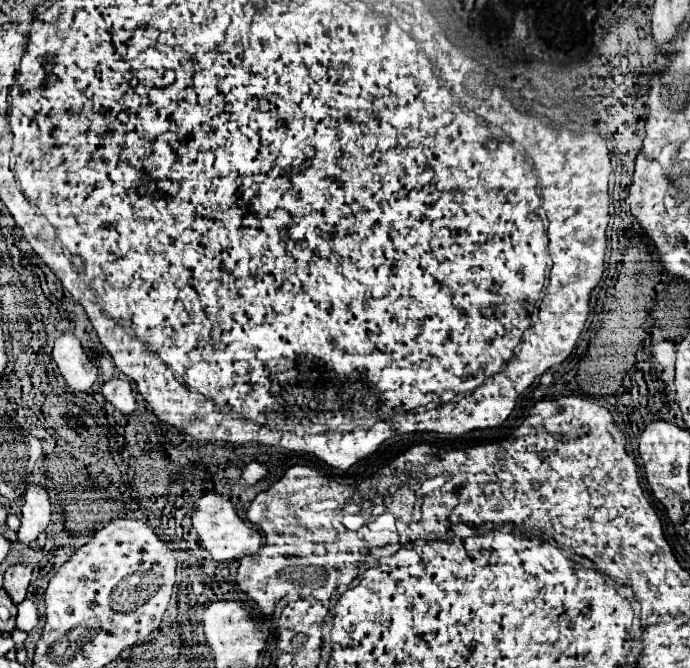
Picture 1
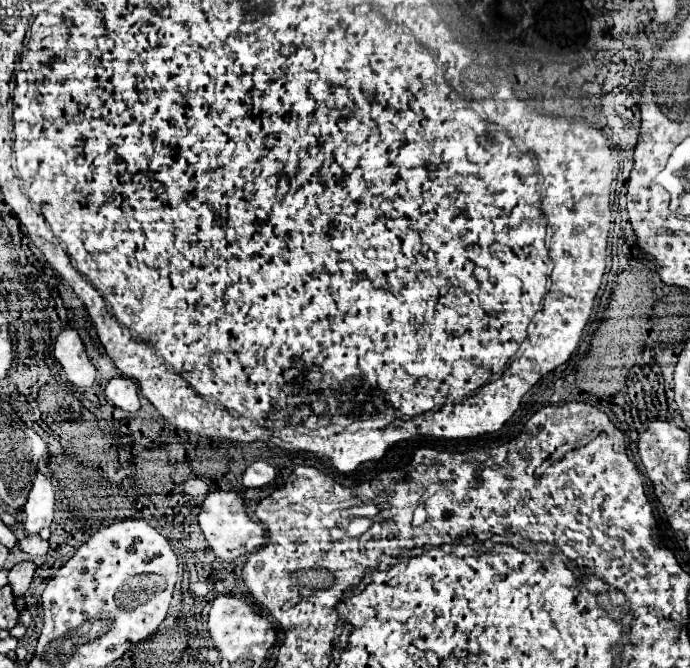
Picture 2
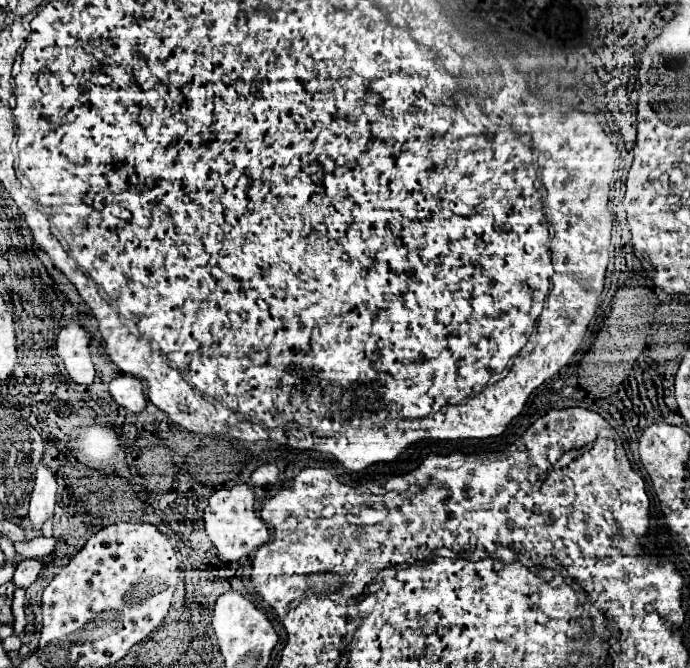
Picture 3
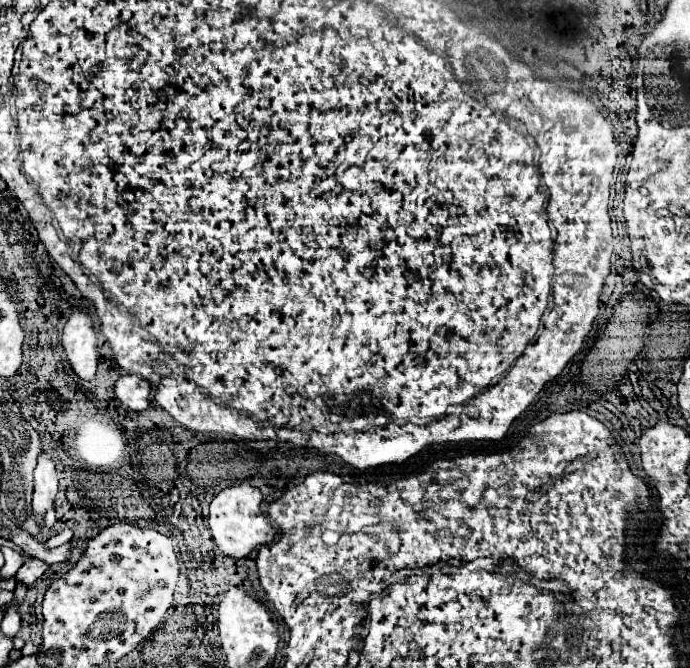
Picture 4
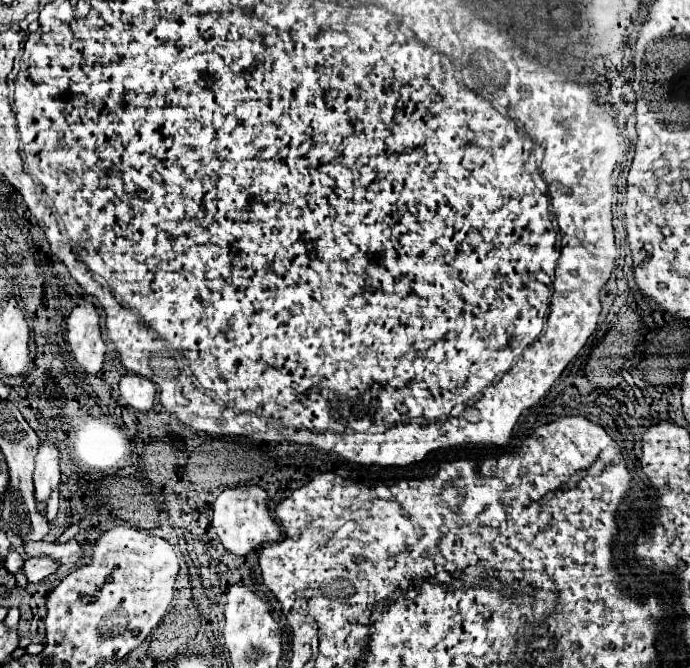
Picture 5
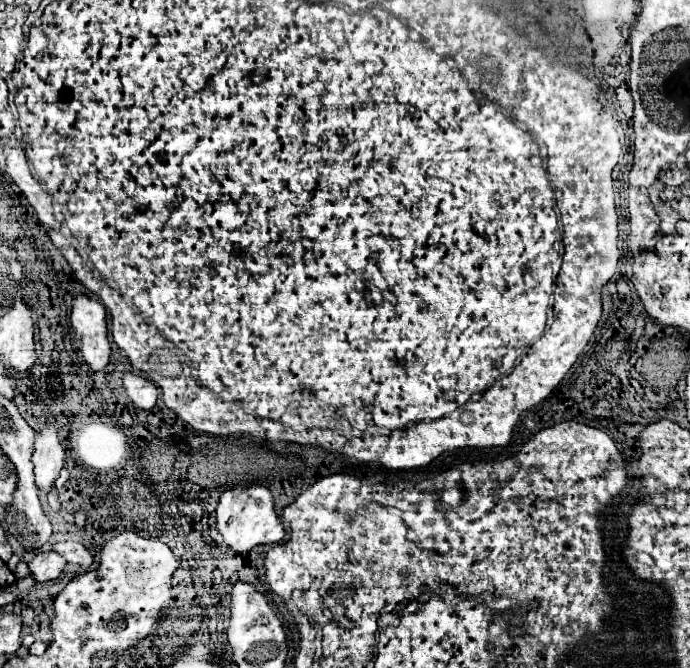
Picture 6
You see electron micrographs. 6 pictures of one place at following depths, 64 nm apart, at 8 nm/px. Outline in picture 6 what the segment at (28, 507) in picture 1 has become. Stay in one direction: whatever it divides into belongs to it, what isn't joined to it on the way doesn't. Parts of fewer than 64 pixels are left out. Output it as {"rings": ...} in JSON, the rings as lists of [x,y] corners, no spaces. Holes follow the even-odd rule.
{"rings":[[[46,424],[40,430],[40,434],[36,436],[32,462],[34,462],[36,486],[42,494],[48,494],[64,466],[64,448],[62,448],[62,444],[56,436],[56,428],[52,424]]]}

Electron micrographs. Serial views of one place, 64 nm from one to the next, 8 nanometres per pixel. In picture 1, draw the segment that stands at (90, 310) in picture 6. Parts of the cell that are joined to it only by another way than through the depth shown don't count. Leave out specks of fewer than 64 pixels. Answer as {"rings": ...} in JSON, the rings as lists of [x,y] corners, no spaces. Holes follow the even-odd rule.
{"rings":[[[60,336],[54,344],[52,358],[58,366],[60,376],[72,392],[88,390],[96,380],[96,366],[90,364],[86,352],[76,336]]]}

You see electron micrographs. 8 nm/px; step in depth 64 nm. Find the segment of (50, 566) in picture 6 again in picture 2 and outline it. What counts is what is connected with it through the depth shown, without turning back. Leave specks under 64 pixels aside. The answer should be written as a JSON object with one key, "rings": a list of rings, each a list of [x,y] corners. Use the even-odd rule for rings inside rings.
{"rings":[[[20,562],[14,568],[10,568],[10,572],[8,572],[8,586],[12,588],[12,594],[16,598],[22,598],[24,592],[28,590],[34,570],[36,570],[34,562]]]}

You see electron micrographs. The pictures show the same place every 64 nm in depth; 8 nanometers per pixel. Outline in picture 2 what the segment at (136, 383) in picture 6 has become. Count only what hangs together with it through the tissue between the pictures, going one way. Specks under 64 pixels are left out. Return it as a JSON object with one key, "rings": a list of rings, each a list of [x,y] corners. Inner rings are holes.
{"rings":[[[116,376],[112,378],[106,388],[104,394],[110,402],[114,402],[114,406],[126,410],[126,412],[136,412],[140,408],[140,400],[138,400],[138,388],[136,382],[126,378],[126,376]]]}

